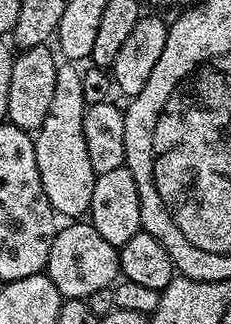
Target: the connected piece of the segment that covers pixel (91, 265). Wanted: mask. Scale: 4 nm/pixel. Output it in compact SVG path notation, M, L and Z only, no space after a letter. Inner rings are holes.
M72 221L61 226L51 244L46 275L67 300L83 300L94 291L111 288L119 278L119 252L95 231L91 222Z

